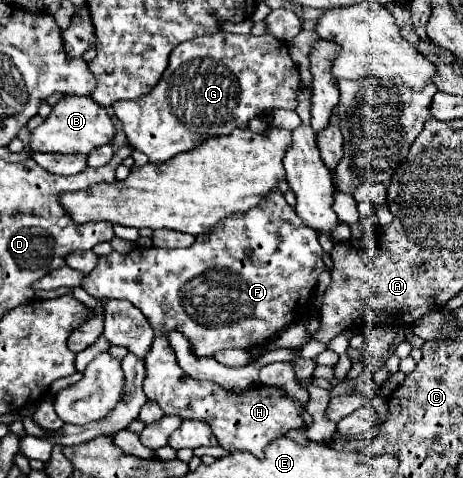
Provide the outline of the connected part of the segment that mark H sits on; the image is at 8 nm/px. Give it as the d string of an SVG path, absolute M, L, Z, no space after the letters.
M163 335L153 341L151 353L145 357L145 369L147 377L143 383L143 391L149 401L155 401L165 415L205 421L213 429L219 445L229 451L263 453L263 449L277 437L287 435L291 429L299 429L301 425L305 425L301 417L305 407L281 387L261 383L259 387L245 389L243 393L233 393L217 383L195 381L187 377L187 373L179 369L175 353L169 349Z

